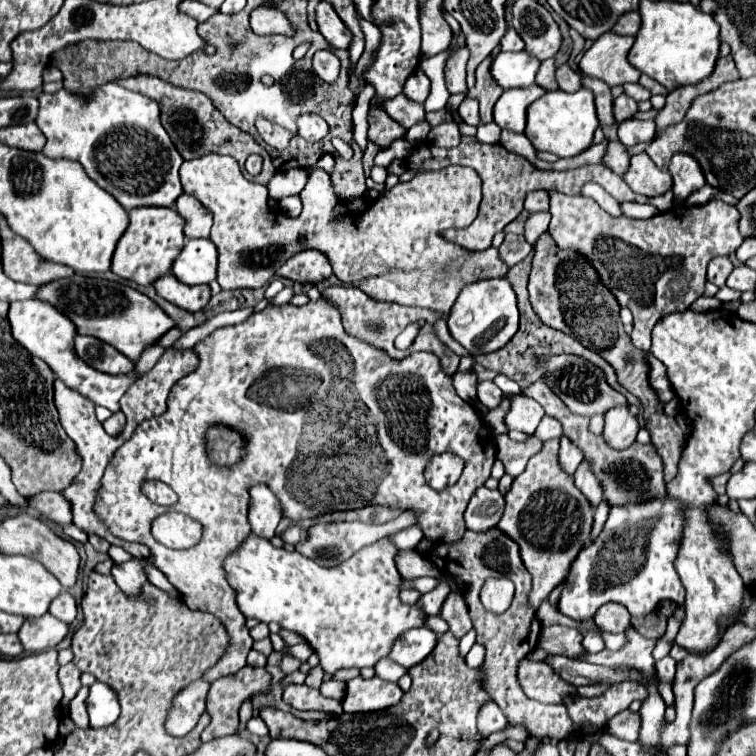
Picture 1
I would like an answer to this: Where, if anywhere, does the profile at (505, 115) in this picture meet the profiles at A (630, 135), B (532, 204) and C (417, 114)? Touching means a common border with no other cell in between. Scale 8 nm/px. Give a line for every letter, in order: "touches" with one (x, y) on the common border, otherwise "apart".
A: apart
B: apart
C: apart

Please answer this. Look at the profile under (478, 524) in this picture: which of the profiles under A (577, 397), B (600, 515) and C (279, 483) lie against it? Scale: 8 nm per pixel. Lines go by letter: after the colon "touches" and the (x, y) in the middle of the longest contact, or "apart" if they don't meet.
A: apart
B: apart
C: touches (467, 504)

